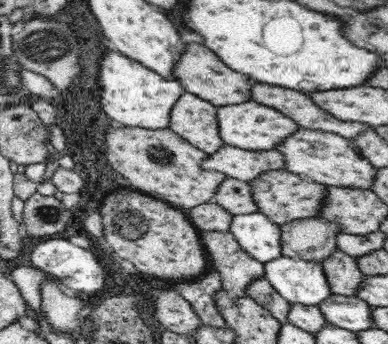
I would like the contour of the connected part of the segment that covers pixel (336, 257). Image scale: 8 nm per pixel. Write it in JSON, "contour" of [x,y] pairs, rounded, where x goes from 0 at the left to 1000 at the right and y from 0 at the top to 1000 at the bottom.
{"contour":[[[866,724],[827,765],[853,831],[856,858],[920,860],[943,797],[928,785],[912,744]]]}

